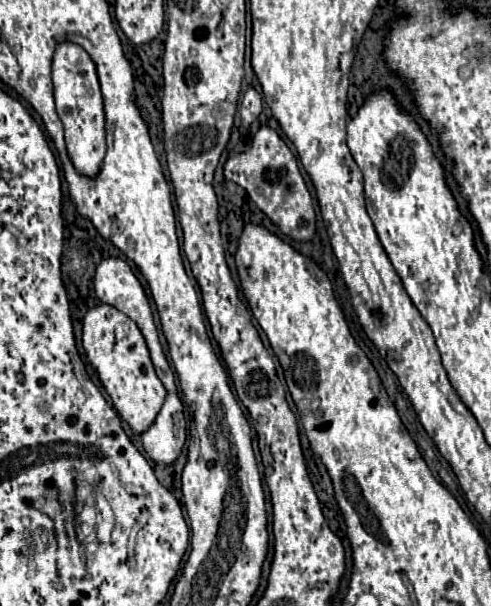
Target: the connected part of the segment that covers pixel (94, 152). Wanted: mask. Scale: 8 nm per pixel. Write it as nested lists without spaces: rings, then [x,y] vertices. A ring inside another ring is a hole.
[[[59,43],[53,55],[53,85],[57,115],[65,127],[67,153],[75,169],[83,175],[95,175],[105,157],[105,113],[99,91],[97,71],[89,55],[75,43]]]

